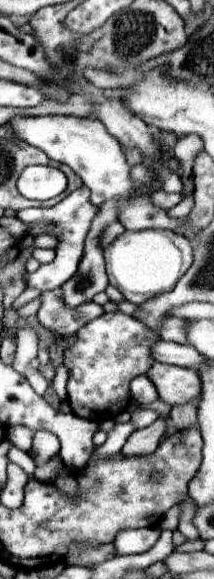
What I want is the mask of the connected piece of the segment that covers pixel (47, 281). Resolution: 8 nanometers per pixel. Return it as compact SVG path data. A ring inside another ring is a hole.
M78 188L72 194L68 194L62 202L58 202L54 208L50 210L42 210L42 208L28 208L28 210L20 210L17 212L17 218L28 222L28 224L36 224L38 226L38 234L52 234L56 236L60 242L56 246L56 258L50 264L42 264L36 272L26 272L26 288L36 288L36 290L54 290L60 288L66 280L70 280L76 270L78 270L78 262L84 254L84 238L90 230L92 218L96 216L98 208L90 202L88 196L88 188ZM46 222L56 222L56 226L50 226Z

